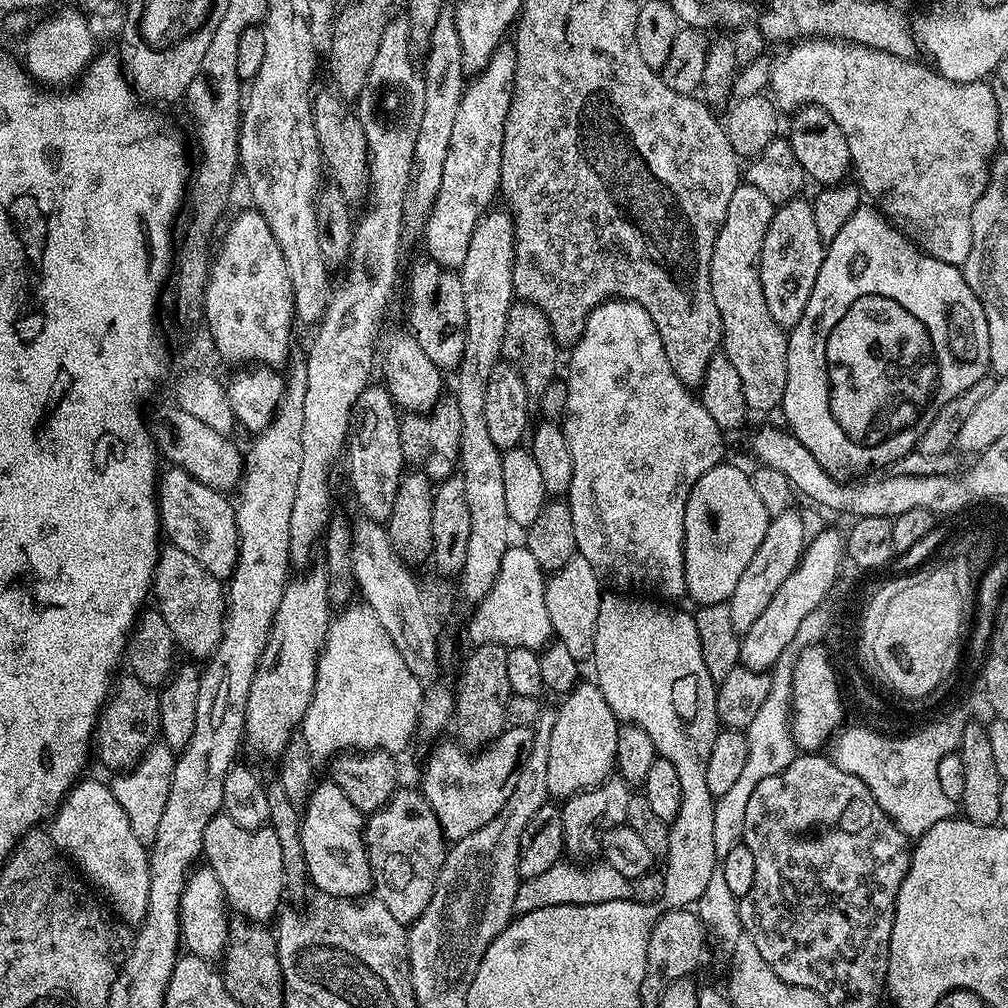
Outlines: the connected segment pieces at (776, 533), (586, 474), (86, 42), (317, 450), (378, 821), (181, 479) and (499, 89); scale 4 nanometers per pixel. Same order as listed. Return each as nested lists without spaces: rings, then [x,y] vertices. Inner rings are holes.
[[[796,510],[771,517],[771,524],[766,530],[762,544],[758,546],[758,550],[754,550],[754,558],[750,558],[746,570],[742,570],[742,578],[738,578],[734,594],[727,600],[736,632],[743,634],[750,630],[750,626],[754,626],[754,618],[758,618],[762,610],[770,606],[770,598],[778,594],[778,586],[782,586],[782,582],[786,582],[786,578],[790,578],[790,574],[798,566],[798,562],[804,556],[805,547],[804,520]]]
[[[605,300],[597,306],[589,314],[580,339],[571,345],[570,352],[572,357],[568,360],[568,376],[566,375],[568,397],[562,417],[562,427],[566,434],[566,442],[570,446],[570,458],[574,458],[574,478],[566,494],[566,503],[570,506],[570,514],[574,522],[576,551],[586,558],[586,562],[590,562],[590,566],[605,585],[612,584],[608,586],[616,590],[631,590],[636,594],[652,594],[648,592],[656,588],[658,595],[665,596],[660,598],[668,602],[676,602],[676,599],[680,595],[683,597],[688,590],[684,577],[684,515],[687,499],[690,498],[695,483],[725,459],[725,429],[720,428],[718,422],[714,422],[714,418],[710,418],[706,406],[702,406],[693,393],[692,396],[688,393],[691,392],[689,385],[683,384],[678,374],[674,374],[666,350],[662,346],[662,338],[654,326],[654,318],[650,318],[650,314],[632,300]]]
[[[74,8],[66,10],[29,31],[24,65],[28,74],[44,86],[61,87],[73,83],[87,71],[94,53],[94,36],[87,22],[87,15]]]
[[[400,18],[389,19],[387,26],[384,28],[382,34],[382,42],[378,42],[378,54],[374,54],[374,66],[370,66],[370,74],[366,78],[366,86],[362,86],[360,95],[355,101],[354,108],[360,117],[360,125],[366,134],[366,142],[368,143],[368,151],[370,153],[368,158],[368,182],[369,189],[366,197],[366,205],[368,204],[368,213],[364,217],[355,221],[352,229],[352,254],[346,265],[346,271],[343,273],[344,281],[339,281],[335,287],[328,309],[324,315],[323,320],[320,321],[318,327],[315,329],[316,337],[312,340],[312,345],[308,348],[308,357],[306,363],[308,369],[306,370],[306,406],[302,406],[302,471],[298,474],[298,491],[294,494],[294,511],[290,514],[290,554],[292,555],[292,564],[307,565],[309,563],[308,555],[312,552],[312,547],[321,543],[322,537],[325,535],[326,529],[330,523],[332,512],[332,467],[336,464],[336,459],[343,457],[346,452],[346,441],[350,436],[350,429],[354,424],[354,409],[359,405],[360,396],[364,393],[364,389],[369,387],[370,380],[368,375],[372,372],[372,343],[376,340],[376,335],[380,332],[380,323],[384,320],[384,311],[388,308],[388,299],[392,296],[392,291],[396,288],[396,278],[400,270],[400,240],[404,233],[404,203],[406,202],[406,194],[408,187],[412,181],[412,163],[414,162],[414,142],[418,142],[418,129],[422,126],[422,110],[426,110],[426,86],[424,85],[423,71],[412,61],[412,46],[414,46],[414,39],[412,36],[412,27],[407,19]]]
[[[397,787],[396,792],[386,802],[386,806],[371,813],[364,826],[364,845],[372,871],[375,899],[380,900],[382,906],[386,906],[386,910],[390,910],[390,914],[394,914],[394,918],[398,918],[398,922],[405,926],[412,925],[422,914],[422,910],[430,906],[430,898],[434,894],[436,879],[442,870],[446,855],[444,831],[430,802],[426,802],[423,792],[412,788]]]
[[[173,466],[161,473],[157,485],[161,529],[169,543],[193,556],[210,574],[221,580],[231,577],[239,548],[235,505],[227,498],[223,491],[212,489],[183,468]]]
[[[501,42],[488,59],[488,65],[475,77],[476,80],[464,89],[464,97],[458,106],[458,115],[454,117],[454,130],[450,134],[450,150],[446,150],[446,163],[442,166],[442,186],[438,186],[438,198],[428,216],[425,239],[428,240],[427,255],[443,268],[459,270],[466,262],[466,250],[470,247],[470,238],[474,228],[489,211],[492,199],[497,199],[502,170],[502,140],[504,138],[504,120],[512,105],[512,94],[516,83],[516,49],[511,43]]]

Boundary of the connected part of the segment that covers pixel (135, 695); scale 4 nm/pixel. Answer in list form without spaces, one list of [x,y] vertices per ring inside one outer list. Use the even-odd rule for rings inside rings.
[[[125,674],[121,675],[119,679],[115,681],[114,687],[101,711],[100,719],[96,722],[96,731],[94,733],[94,756],[101,760],[102,763],[105,764],[106,767],[109,768],[109,773],[119,774],[121,772],[128,772],[132,769],[135,764],[148,753],[149,748],[152,747],[153,744],[157,743],[158,737],[161,735],[160,733],[160,724],[159,724],[159,702],[160,702],[160,693],[157,689],[151,688],[150,686],[146,686],[138,677]]]

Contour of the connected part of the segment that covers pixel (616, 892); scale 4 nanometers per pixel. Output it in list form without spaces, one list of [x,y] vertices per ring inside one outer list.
[[[561,860],[534,878],[523,879],[514,898],[514,914],[524,915],[548,906],[598,905],[601,902],[629,900],[633,881],[603,862],[582,865],[570,860]]]

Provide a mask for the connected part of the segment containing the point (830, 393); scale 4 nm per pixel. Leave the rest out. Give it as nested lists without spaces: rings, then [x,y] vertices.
[[[862,206],[827,245],[822,270],[818,270],[818,282],[814,282],[810,302],[806,302],[806,314],[802,314],[802,318],[788,332],[788,381],[782,405],[784,420],[788,424],[784,424],[787,431],[814,454],[815,461],[826,470],[826,474],[838,481],[852,482],[871,473],[868,472],[871,468],[884,468],[887,464],[888,467],[895,466],[903,456],[910,455],[922,434],[926,434],[926,426],[934,422],[934,414],[938,414],[946,402],[970,390],[974,382],[989,375],[989,372],[990,330],[986,314],[982,302],[970,290],[963,271],[955,264],[947,264],[920,251],[903,232],[892,227],[875,207]]]

